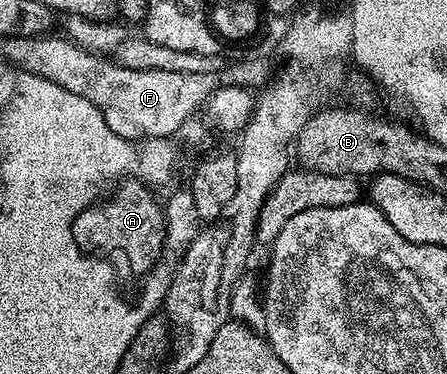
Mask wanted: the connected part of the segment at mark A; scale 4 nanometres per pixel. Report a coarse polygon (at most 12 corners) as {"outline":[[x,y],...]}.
{"outline":[[138,180],[72,224],[84,251],[115,250],[131,272],[157,264],[166,215]]}

